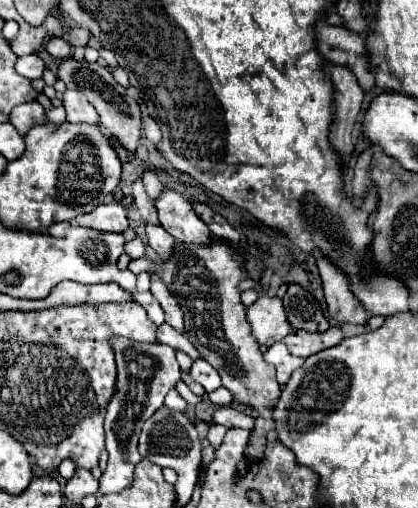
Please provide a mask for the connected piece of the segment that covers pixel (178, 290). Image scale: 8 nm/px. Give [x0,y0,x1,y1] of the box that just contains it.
[127,240,279,462]

